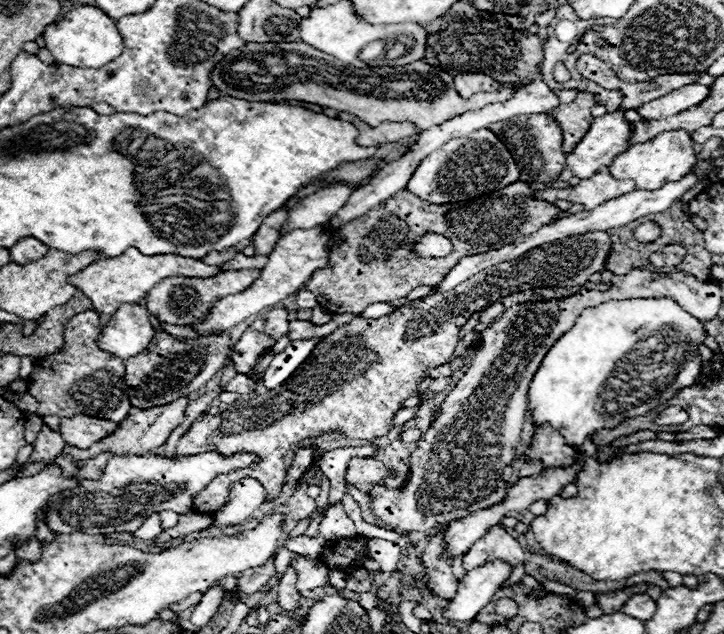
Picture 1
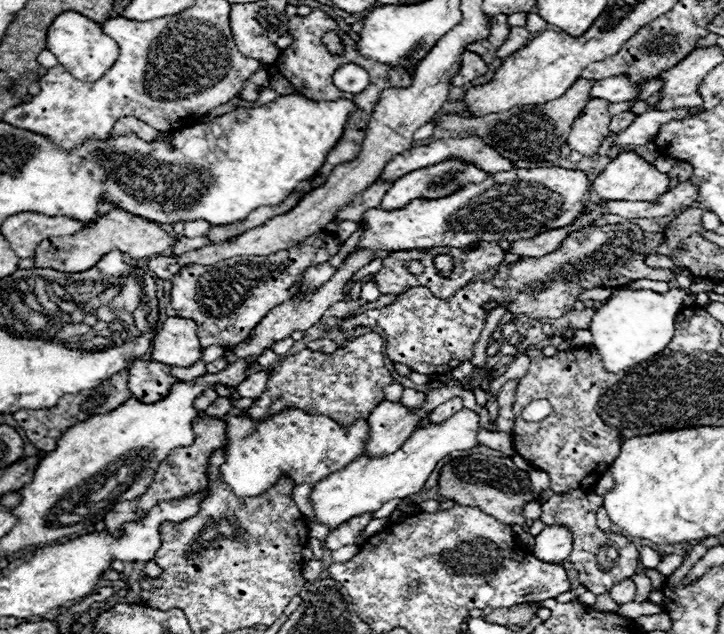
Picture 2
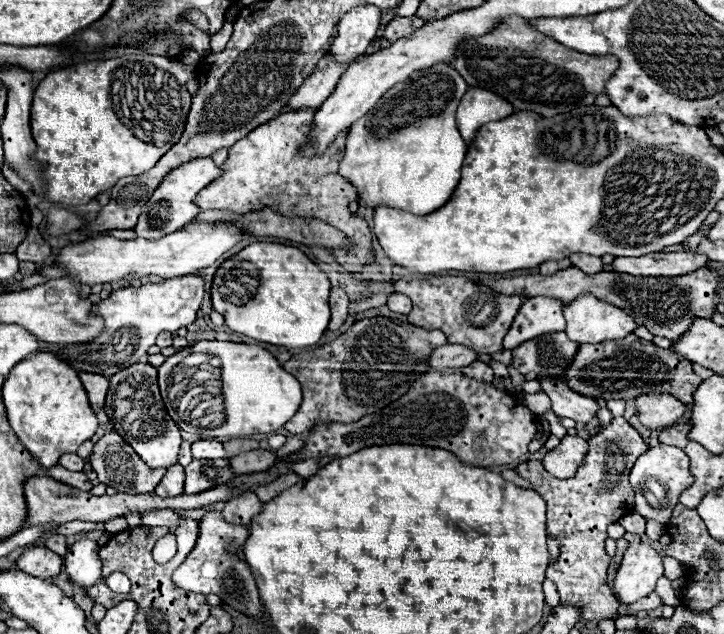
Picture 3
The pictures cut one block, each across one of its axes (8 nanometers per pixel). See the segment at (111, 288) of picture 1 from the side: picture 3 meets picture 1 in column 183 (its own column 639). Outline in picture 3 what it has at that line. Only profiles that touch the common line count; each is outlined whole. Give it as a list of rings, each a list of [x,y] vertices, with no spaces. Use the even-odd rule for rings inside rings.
[[[658,252],[638,258],[618,256],[612,262],[614,272],[626,272],[632,276],[684,276],[704,266],[708,266],[708,258],[691,252]]]

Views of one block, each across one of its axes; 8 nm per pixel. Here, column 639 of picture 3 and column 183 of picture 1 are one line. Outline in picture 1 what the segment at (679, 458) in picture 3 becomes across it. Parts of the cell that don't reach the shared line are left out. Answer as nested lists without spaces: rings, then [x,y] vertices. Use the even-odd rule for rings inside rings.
[[[216,452],[184,458],[162,458],[158,454],[114,456],[106,462],[98,480],[80,478],[80,484],[72,488],[72,492],[60,492],[60,496],[54,496],[52,504],[48,504],[44,512],[46,524],[56,534],[136,532],[152,512],[174,510],[178,514],[190,514],[192,498],[206,488],[216,474],[244,468],[254,460],[254,454],[236,454],[232,458],[224,458]]]

